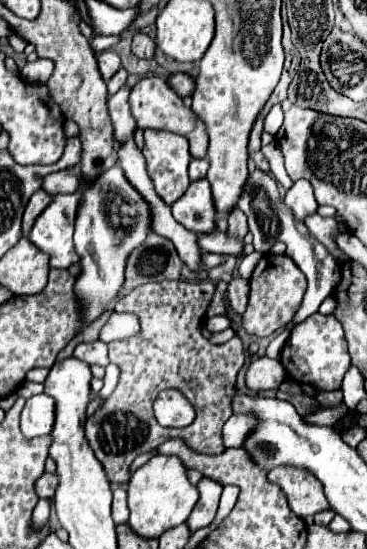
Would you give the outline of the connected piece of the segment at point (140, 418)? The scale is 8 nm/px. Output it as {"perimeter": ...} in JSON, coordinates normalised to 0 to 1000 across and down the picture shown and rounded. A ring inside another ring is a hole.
{"perimeter":[[[406,514],[313,554],[313,568],[357,568],[390,576],[373,612],[297,627],[297,656],[324,667],[324,699],[308,718],[237,761],[232,798],[253,827],[281,845],[302,882],[346,882],[357,871],[351,849],[368,831],[422,820],[433,809],[493,798],[531,823],[602,827],[602,780],[629,758],[629,721],[640,721],[646,681],[662,670],[662,623],[640,612],[613,627],[575,627],[548,608],[559,565],[580,543],[586,517],[564,514]],[[482,707],[526,736],[537,761],[510,780],[444,780],[417,758],[417,729],[439,710]]]}

